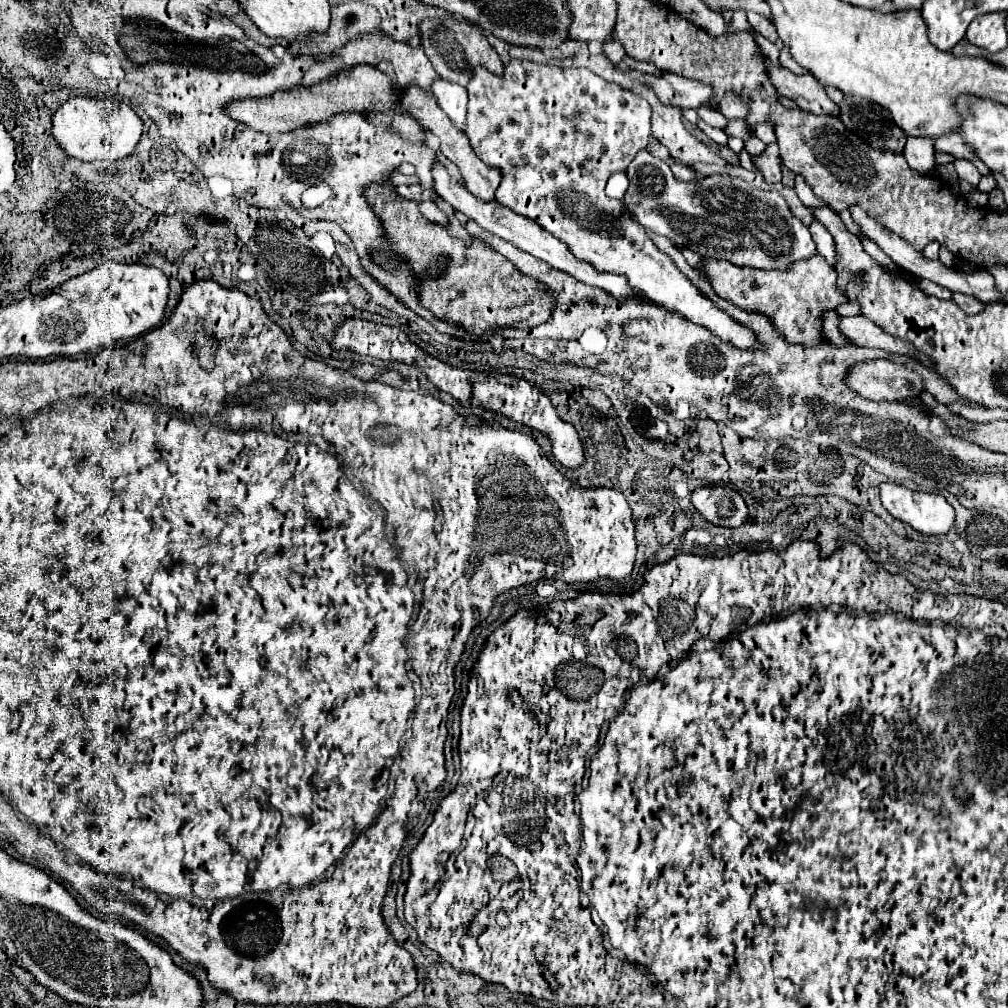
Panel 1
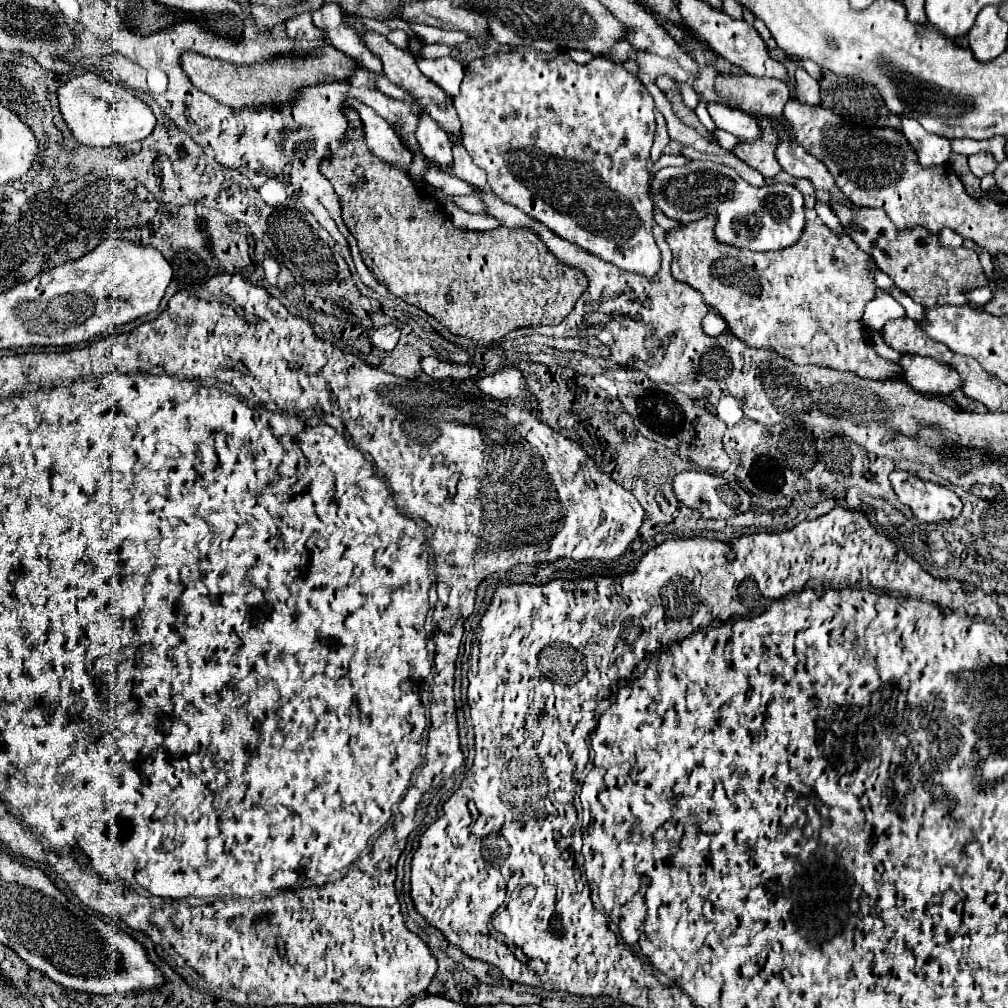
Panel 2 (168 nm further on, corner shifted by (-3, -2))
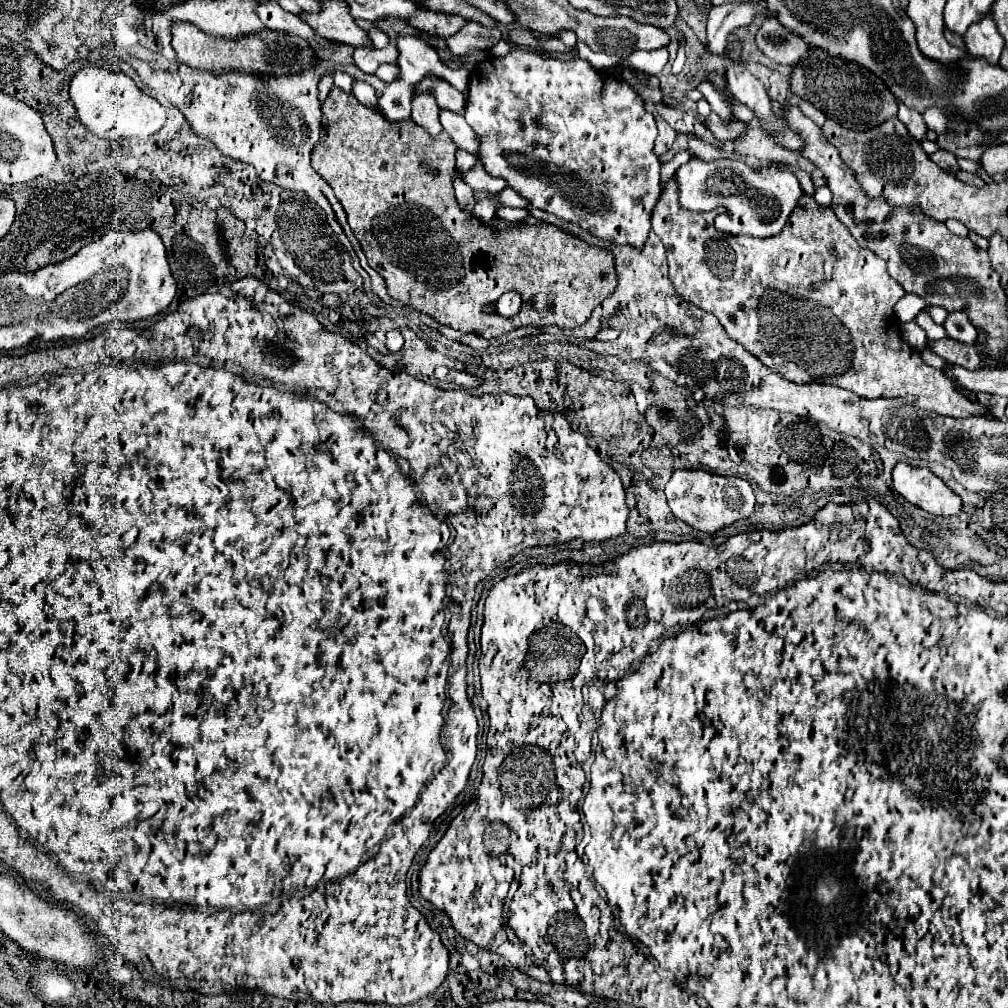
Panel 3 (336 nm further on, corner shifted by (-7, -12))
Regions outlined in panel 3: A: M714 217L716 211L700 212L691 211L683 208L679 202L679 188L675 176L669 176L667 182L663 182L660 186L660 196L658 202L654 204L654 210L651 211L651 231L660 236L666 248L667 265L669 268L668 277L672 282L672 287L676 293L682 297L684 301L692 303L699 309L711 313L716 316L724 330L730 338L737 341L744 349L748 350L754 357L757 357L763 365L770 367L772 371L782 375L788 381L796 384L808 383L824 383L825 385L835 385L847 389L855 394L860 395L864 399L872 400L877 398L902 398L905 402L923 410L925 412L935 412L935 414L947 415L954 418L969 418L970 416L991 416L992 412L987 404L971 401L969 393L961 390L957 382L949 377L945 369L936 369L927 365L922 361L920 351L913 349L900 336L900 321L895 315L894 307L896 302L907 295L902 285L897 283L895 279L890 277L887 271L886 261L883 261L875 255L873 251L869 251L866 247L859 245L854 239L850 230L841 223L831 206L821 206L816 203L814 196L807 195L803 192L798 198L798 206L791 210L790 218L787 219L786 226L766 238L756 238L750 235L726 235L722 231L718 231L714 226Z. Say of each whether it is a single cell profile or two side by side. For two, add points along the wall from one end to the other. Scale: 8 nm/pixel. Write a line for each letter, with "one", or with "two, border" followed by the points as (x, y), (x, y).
A: one

